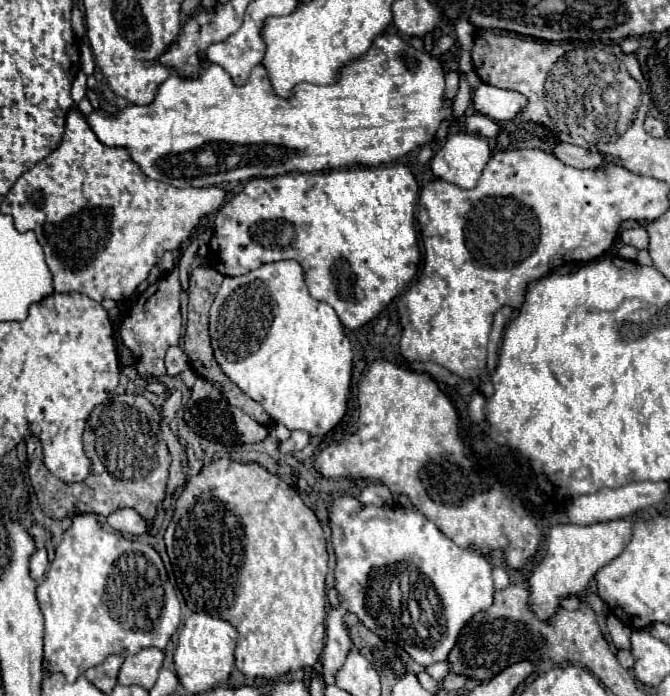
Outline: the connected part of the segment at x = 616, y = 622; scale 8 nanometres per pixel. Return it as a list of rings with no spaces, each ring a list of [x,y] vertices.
[[[613,614],[607,616],[607,630],[609,630],[609,634],[613,638],[613,644],[617,648],[625,648],[625,650],[631,648],[631,642],[629,642],[631,628],[627,624],[623,624],[619,618],[615,618]]]

